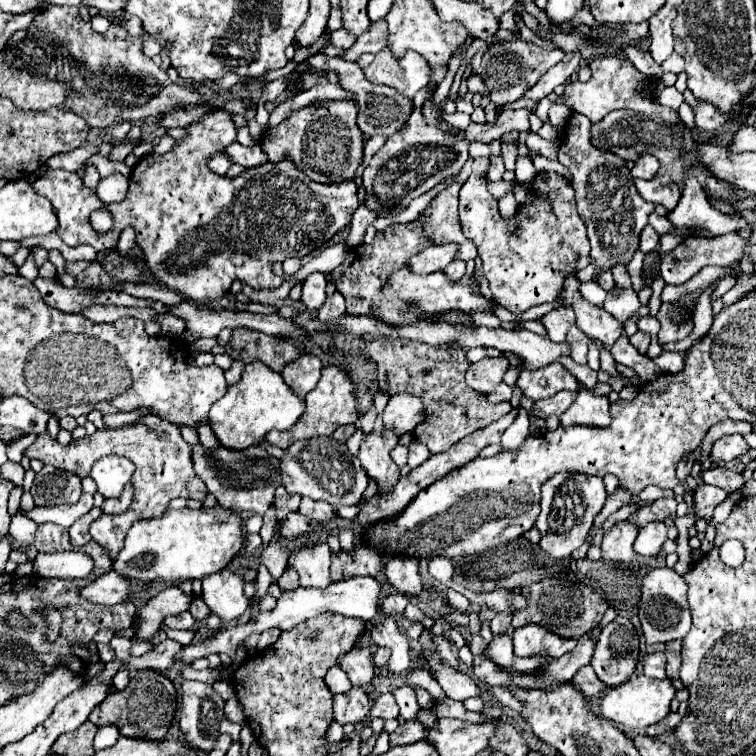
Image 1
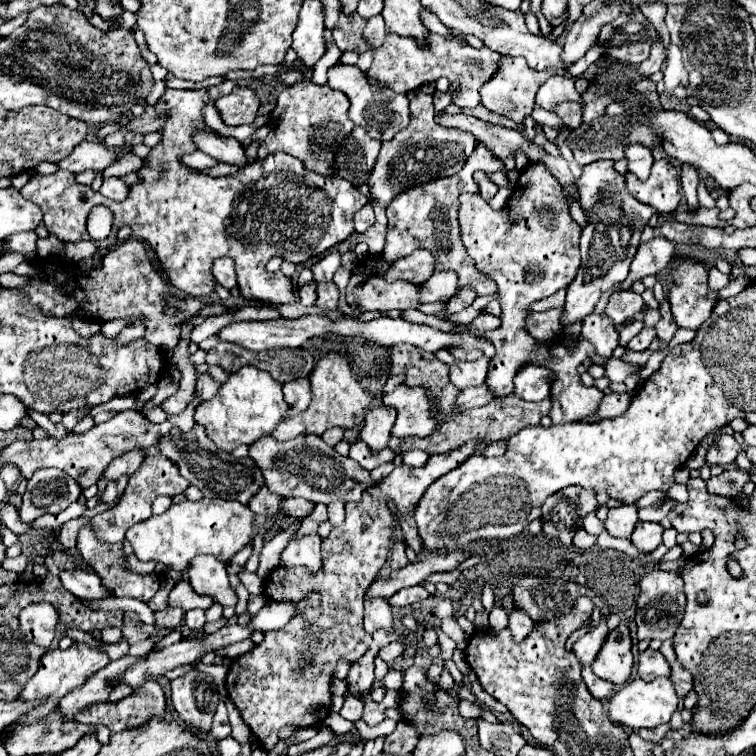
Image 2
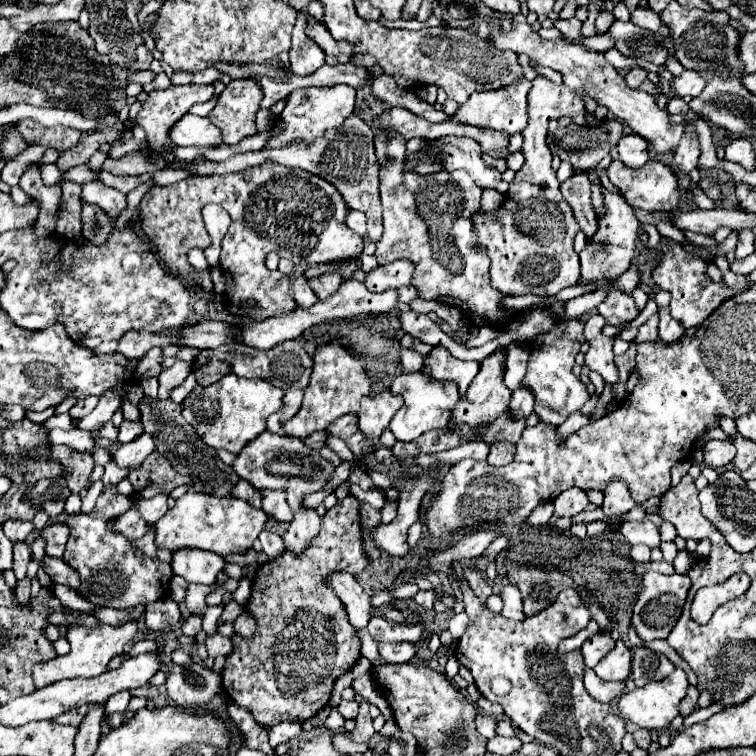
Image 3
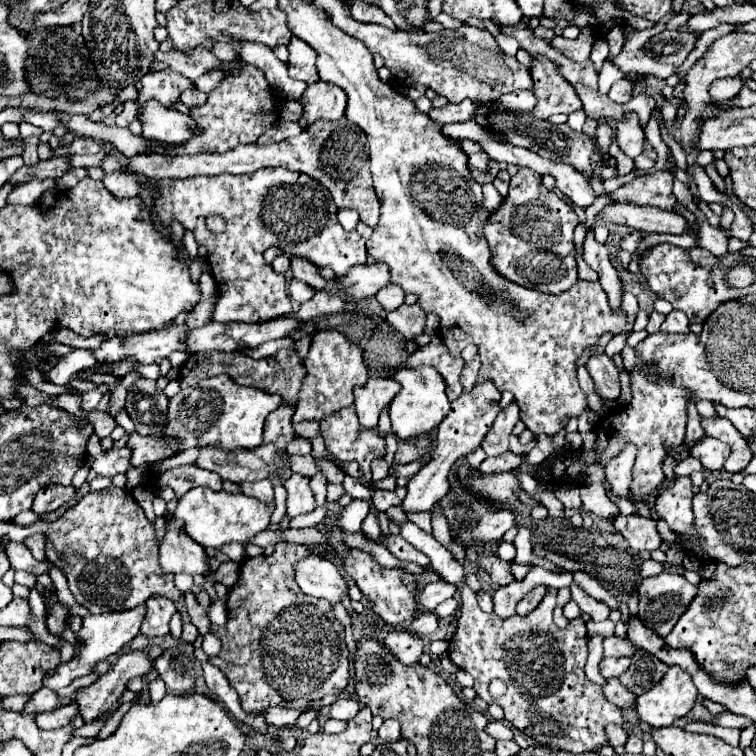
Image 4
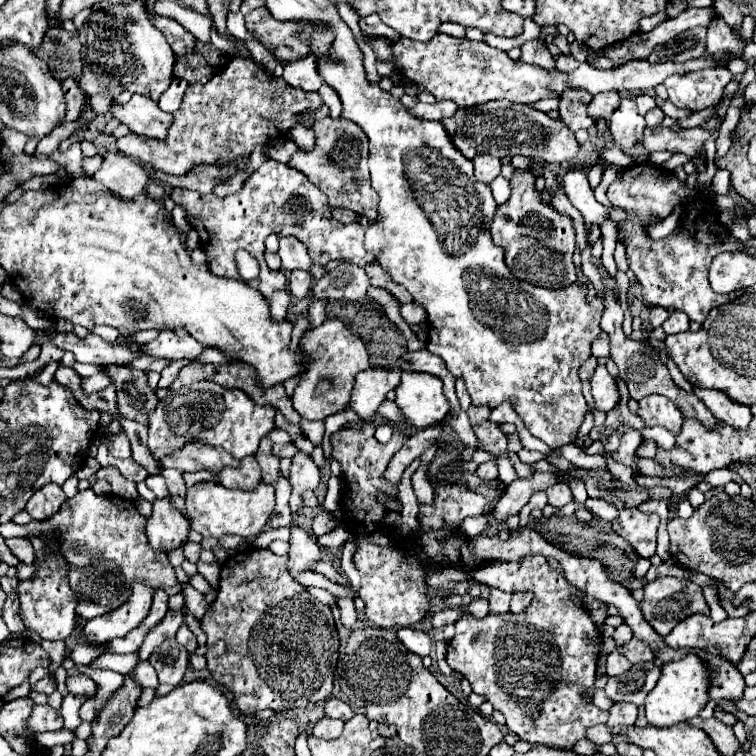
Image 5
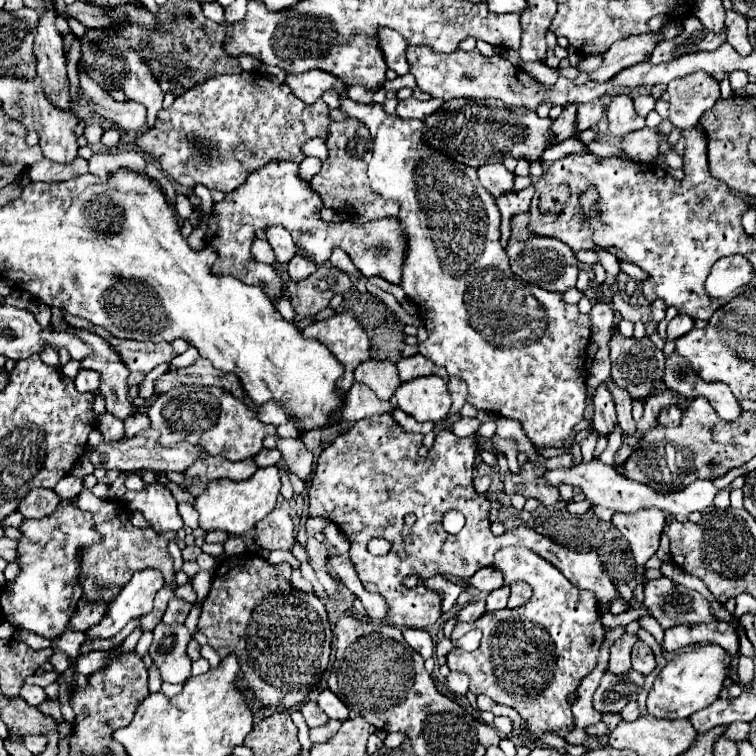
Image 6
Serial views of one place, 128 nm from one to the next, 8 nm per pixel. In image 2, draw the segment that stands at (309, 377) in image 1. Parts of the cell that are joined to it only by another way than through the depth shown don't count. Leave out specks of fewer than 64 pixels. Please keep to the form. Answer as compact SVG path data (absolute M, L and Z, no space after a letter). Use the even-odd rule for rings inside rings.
M300 378L284 384L284 398L292 404L294 412L302 412L310 404L310 380Z

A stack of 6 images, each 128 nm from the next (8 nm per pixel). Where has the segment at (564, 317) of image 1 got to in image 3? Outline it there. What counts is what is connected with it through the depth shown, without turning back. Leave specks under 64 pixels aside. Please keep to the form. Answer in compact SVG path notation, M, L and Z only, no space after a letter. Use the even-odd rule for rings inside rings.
M598 164L596 168L592 168L592 172L588 172L588 178L594 186L600 188L602 196L604 196L604 214L598 216L598 228L596 228L596 236L592 236L592 240L586 240L584 250L580 252L580 262L582 262L582 274L578 284L588 286L596 280L612 280L620 274L624 274L630 266L630 262L634 260L636 248L638 248L638 230L640 230L640 220L636 218L634 208L624 200L622 194L612 192L608 188L602 186L600 182L600 174L608 168L608 164Z

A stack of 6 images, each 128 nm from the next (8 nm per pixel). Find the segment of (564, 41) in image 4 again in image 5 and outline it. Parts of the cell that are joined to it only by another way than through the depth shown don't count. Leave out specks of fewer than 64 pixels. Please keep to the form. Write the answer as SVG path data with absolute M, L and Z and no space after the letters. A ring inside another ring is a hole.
M558 54L556 56L556 70L558 72L572 72L580 66L580 62L570 54Z

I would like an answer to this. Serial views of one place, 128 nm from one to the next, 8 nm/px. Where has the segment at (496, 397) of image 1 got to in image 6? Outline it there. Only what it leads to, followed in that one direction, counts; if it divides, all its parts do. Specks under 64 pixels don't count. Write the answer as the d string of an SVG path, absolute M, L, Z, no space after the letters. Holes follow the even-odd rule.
M440 376L408 380L396 390L398 408L418 422L442 422L450 412L450 392Z

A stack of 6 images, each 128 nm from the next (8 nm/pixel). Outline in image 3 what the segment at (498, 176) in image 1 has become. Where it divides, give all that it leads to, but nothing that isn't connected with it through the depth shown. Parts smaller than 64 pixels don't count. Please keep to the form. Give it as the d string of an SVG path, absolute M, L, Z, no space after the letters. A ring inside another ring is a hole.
M374 130L374 146L380 162L380 198L384 206L384 234L376 244L376 254L374 254L380 265L390 264L398 259L412 260L416 264L412 286L418 288L424 300L438 300L460 308L466 314L466 318L478 328L486 324L500 324L506 318L504 308L500 304L502 292L490 286L490 276L488 276L490 260L480 248L474 246L474 232L470 222L470 216L476 210L480 210L482 188L476 186L464 170L438 172L428 176L420 176L420 174L412 174L410 170L404 170L406 140L400 136L388 138L382 132Z

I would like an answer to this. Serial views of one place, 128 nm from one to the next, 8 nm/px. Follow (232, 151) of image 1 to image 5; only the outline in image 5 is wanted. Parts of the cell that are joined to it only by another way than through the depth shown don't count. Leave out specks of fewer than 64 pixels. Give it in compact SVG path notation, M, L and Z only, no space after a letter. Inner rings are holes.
M134 94L132 100L124 106L112 104L112 114L122 124L130 126L134 134L148 138L164 140L164 136L168 136L168 128L172 126L172 114L160 110L156 100L140 94Z

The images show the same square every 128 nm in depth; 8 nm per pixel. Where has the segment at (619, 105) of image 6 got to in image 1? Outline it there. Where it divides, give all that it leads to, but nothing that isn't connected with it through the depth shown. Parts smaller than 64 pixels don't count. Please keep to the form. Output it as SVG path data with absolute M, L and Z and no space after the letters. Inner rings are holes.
M642 154L642 158L634 164L632 168L632 176L634 178L642 178L642 180L652 180L652 176L656 176L660 168L660 162L652 156L652 154Z

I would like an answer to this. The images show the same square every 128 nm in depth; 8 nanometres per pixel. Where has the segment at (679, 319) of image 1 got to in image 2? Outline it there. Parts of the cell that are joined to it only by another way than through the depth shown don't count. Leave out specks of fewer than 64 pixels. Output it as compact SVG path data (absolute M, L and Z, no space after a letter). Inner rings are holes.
M664 300L664 302L660 304L660 314L662 314L662 318L660 318L660 322L656 324L658 338L664 340L664 342L670 342L672 336L676 334L676 330L678 330L678 324L674 322L674 316L672 316L670 302L668 302L668 300Z

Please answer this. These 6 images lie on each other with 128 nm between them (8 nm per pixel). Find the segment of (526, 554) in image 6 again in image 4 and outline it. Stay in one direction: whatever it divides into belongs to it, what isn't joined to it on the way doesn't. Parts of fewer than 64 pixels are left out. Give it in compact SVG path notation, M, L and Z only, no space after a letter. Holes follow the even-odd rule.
M406 522L398 528L406 542L430 558L434 572L442 580L452 582L460 592L462 616L458 618L458 628L450 640L448 652L450 660L458 668L464 668L472 674L476 694L488 704L496 702L502 706L504 718L542 746L572 754L596 752L602 746L608 746L604 728L608 724L622 726L622 710L610 704L604 698L602 688L592 684L584 674L588 656L584 620L576 618L564 630L554 624L552 612L556 608L558 590L550 588L538 608L528 616L512 616L502 620L496 614L486 614L480 610L476 594L466 586L462 566L432 534L420 530L412 522ZM492 678L502 678L506 682L508 692L504 696L490 696L488 684Z

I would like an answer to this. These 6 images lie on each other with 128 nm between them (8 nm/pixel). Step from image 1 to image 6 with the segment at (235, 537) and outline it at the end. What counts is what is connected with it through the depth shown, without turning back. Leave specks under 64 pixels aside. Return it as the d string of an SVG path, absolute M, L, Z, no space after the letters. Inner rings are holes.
M258 468L258 472L244 482L232 480L216 480L204 488L204 492L194 500L194 510L200 514L200 528L204 532L224 530L228 534L244 536L254 530L256 522L268 516L276 504L276 496L280 492L280 476L278 468Z

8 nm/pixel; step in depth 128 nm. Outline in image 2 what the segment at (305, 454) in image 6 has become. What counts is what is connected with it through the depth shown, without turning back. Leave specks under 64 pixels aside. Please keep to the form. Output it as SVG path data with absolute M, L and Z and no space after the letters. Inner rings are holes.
M306 536L302 540L292 540L286 550L280 556L280 566L282 568L296 568L304 566L312 574L320 572L322 566L322 556L320 556L320 536Z

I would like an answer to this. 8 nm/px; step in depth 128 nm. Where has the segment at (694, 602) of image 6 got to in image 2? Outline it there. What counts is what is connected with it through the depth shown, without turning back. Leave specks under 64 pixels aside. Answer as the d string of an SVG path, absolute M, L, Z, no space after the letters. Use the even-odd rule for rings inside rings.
M654 568L640 580L640 596L638 596L638 610L636 610L636 626L638 626L638 640L644 638L658 638L658 640L672 640L680 620L684 618L686 596L684 596L684 582L678 572L666 572Z

